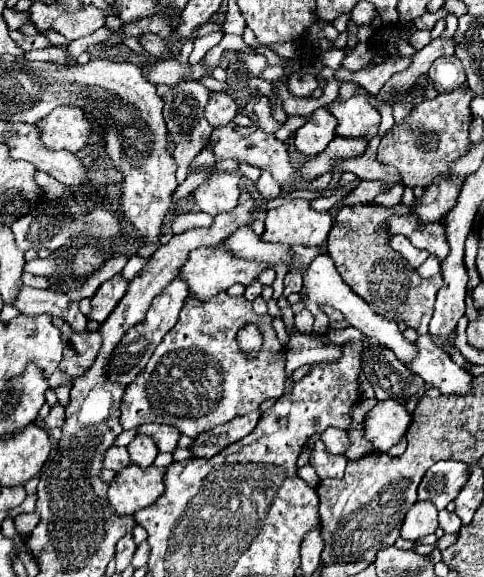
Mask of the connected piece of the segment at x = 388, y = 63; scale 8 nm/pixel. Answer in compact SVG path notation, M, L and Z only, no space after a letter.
M410 55L410 57L400 57L400 59L388 57L384 63L376 63L372 69L350 72L345 68L341 68L336 71L336 79L338 79L339 82L356 81L356 83L360 83L368 93L376 95L376 93L384 87L386 79L390 79L390 75L394 75L394 73L398 73L398 71L404 71L406 67L410 67L410 63L412 63L412 55Z

